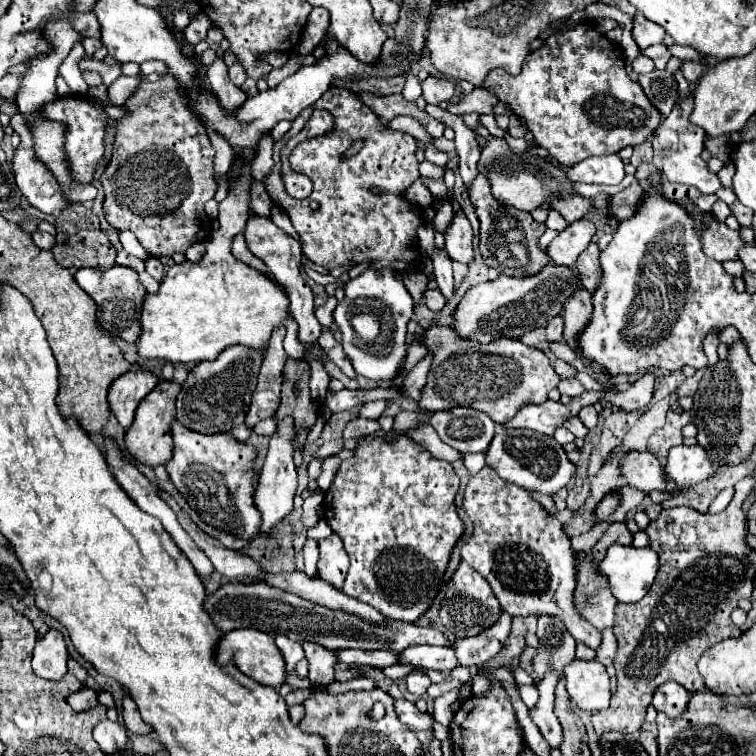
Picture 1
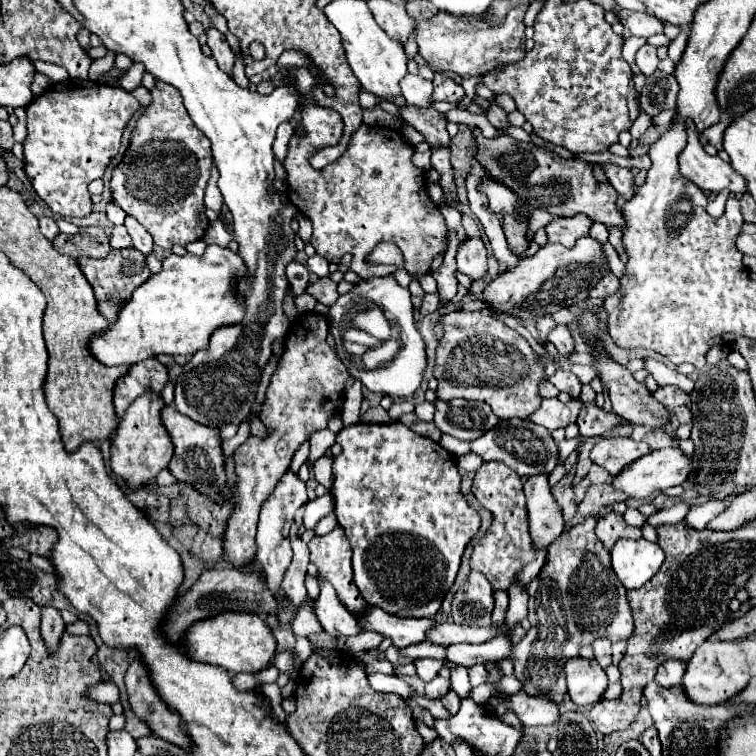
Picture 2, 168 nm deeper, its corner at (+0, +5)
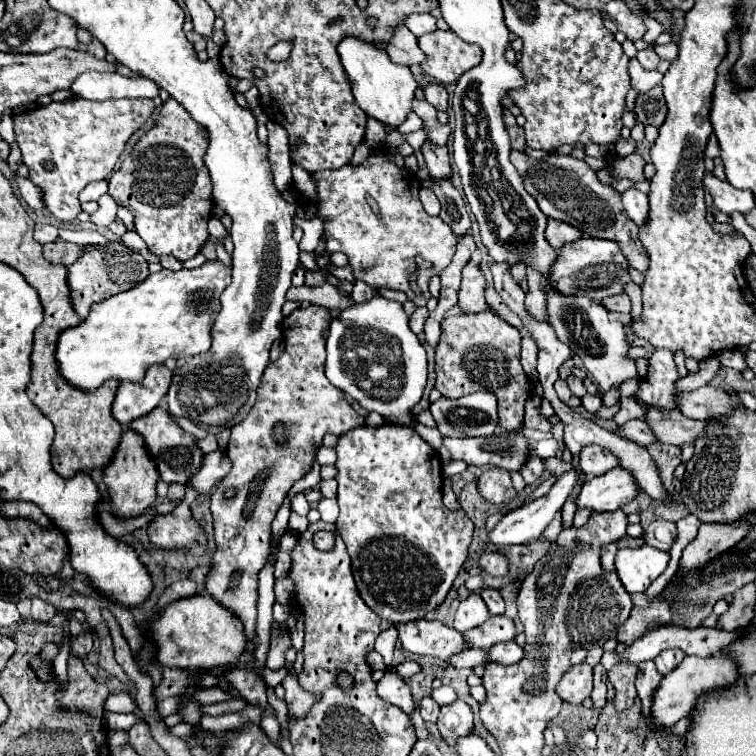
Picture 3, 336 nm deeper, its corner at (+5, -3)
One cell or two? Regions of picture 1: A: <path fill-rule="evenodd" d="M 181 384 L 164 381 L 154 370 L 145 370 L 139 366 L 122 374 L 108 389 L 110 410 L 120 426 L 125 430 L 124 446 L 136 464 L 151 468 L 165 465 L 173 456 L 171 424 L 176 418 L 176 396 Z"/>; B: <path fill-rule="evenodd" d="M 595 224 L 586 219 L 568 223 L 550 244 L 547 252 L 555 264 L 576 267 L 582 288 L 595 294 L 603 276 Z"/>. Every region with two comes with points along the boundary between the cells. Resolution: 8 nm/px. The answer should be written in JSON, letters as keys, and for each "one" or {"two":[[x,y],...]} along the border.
{"A":{"two":[[161,379],[139,402],[133,419],[125,430]]},"B":{"two":[[595,239],[577,256],[574,262],[575,266]]}}

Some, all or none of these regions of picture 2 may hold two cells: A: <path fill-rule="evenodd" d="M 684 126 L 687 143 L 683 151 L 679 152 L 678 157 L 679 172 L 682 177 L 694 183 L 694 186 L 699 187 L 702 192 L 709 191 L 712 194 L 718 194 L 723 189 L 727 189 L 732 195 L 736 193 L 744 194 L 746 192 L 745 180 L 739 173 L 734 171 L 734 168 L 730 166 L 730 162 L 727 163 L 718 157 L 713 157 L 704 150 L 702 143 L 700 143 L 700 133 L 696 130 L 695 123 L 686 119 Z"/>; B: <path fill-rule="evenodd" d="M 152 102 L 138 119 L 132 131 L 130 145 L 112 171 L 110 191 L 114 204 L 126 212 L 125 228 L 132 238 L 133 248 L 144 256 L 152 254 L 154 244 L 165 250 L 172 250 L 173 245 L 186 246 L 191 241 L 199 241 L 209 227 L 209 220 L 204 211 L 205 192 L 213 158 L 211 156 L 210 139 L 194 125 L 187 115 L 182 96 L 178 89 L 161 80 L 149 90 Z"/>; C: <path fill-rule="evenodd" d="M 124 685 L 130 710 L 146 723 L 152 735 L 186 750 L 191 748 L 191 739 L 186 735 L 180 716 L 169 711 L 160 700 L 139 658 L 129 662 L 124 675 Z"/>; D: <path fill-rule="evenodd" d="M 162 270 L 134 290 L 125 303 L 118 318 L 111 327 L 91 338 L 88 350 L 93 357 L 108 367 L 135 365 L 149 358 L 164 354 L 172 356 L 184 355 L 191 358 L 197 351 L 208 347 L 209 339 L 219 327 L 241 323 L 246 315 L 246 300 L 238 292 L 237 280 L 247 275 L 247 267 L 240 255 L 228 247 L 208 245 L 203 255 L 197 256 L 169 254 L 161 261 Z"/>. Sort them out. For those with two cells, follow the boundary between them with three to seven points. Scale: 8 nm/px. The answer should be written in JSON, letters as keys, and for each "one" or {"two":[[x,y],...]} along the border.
{"A":"one","B":{"two":[[127,216],[131,216],[152,237],[154,243]]},"C":"one","D":"one"}

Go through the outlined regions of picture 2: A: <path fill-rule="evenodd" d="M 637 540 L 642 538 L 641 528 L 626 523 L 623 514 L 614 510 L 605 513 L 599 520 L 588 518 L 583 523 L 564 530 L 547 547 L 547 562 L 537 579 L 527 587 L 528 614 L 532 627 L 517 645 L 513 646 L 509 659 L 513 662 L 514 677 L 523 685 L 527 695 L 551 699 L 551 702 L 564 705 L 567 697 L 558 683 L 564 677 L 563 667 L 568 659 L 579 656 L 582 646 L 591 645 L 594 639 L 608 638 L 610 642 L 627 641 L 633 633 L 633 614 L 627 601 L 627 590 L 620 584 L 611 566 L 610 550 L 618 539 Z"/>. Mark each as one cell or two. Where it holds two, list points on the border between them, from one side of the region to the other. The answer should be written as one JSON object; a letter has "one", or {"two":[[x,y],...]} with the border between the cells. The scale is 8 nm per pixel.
{"A":{"two":[[597,520],[594,525],[594,533],[608,552]]}}

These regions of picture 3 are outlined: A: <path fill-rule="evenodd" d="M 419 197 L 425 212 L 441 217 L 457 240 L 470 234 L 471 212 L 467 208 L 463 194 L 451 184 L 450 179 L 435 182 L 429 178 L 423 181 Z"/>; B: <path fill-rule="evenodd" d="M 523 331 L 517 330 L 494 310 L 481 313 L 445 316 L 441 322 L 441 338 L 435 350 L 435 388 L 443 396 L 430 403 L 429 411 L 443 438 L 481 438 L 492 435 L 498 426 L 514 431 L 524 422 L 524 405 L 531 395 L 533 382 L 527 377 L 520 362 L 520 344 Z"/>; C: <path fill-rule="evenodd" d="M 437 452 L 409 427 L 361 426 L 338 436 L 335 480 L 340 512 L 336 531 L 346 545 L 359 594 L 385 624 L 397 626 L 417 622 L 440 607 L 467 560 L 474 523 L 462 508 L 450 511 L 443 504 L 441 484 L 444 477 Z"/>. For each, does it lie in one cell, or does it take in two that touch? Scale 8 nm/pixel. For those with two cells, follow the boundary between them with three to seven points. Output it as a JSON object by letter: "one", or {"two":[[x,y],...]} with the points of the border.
{"A":{"two":[[422,188],[428,188],[439,201],[439,215]]},"B":{"two":[[443,396],[456,398],[480,389],[489,390],[496,398],[498,425]]},"C":"one"}

